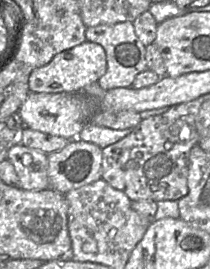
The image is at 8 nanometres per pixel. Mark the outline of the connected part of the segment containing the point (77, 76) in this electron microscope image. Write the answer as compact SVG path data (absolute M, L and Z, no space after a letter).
M84 41L83 43L56 54L49 63L34 69L27 84L33 93L70 93L78 92L84 87L95 83L104 75L107 69L106 53L97 43Z

